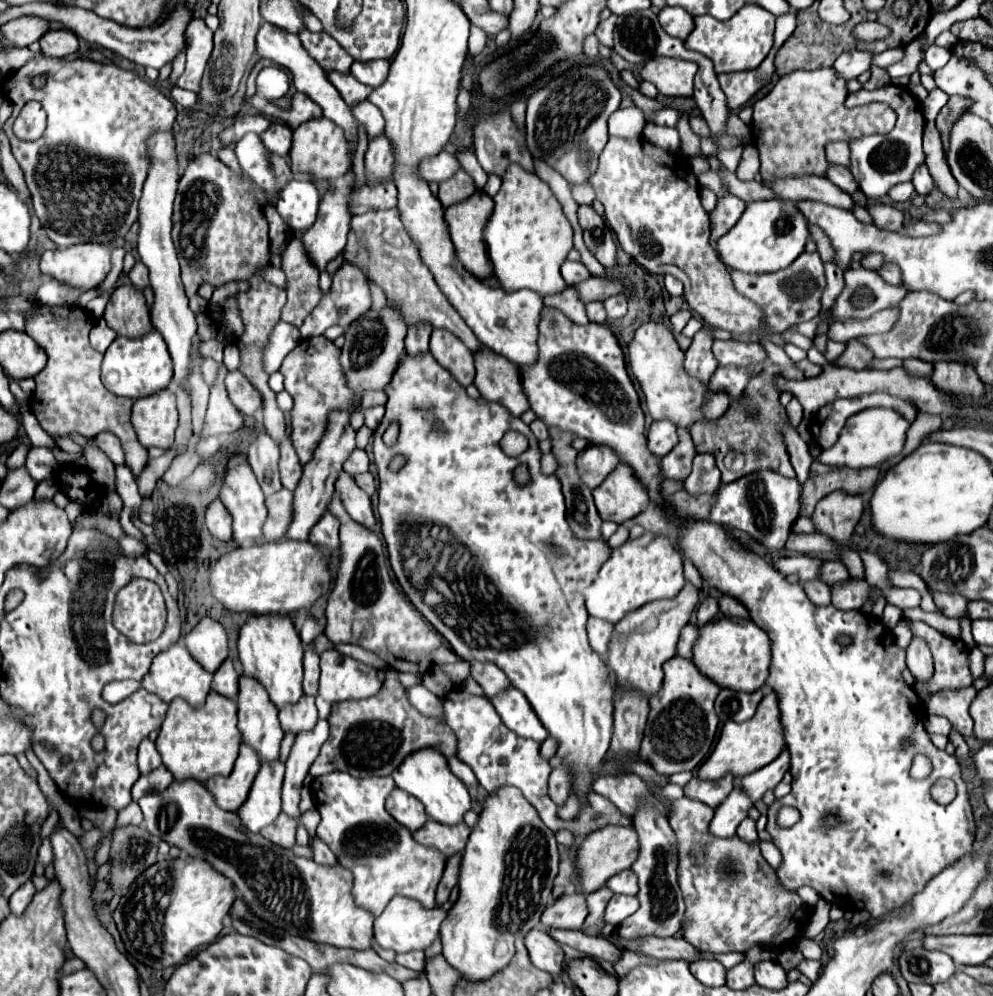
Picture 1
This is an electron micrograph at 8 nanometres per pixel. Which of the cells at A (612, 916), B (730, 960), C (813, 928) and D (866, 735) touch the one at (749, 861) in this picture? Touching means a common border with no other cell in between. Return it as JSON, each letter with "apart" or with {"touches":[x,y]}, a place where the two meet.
{"A":"apart","B":{"touches":[729,951]},"C":{"touches":[806,922]},"D":{"touches":[789,890]}}

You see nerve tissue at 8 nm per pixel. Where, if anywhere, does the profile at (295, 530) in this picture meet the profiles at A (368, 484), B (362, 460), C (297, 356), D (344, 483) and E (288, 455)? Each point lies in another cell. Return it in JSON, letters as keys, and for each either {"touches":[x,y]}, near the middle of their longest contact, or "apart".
{"A":"apart","B":{"touches":[347,457]},"C":{"touches":[325,431]},"D":{"touches":[337,480]},"E":{"touches":[299,480]}}

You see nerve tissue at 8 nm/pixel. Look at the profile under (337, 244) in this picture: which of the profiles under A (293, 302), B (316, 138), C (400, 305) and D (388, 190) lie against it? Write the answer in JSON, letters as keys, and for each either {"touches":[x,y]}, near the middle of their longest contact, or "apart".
{"A":{"touches":[307,255]},"B":{"touches":[342,176]},"C":{"touches":[347,233]},"D":{"touches":[348,204]}}

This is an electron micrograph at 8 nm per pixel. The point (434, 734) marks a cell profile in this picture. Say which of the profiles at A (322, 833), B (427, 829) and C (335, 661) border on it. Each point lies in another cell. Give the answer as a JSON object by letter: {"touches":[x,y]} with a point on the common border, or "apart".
{"A":{"touches":[351,774]},"B":"apart","C":{"touches":[353,699]}}

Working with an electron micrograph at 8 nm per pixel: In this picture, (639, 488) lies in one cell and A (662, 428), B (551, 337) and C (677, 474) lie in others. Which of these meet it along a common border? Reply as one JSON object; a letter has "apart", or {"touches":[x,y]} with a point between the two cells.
{"A":"apart","B":{"touches":[638,477]},"C":"apart"}

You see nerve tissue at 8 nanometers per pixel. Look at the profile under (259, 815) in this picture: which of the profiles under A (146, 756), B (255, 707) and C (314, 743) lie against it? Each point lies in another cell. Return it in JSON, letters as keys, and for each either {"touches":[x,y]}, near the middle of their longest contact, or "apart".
{"A":"apart","B":{"touches":[270,763]},"C":{"touches":[281,788]}}

